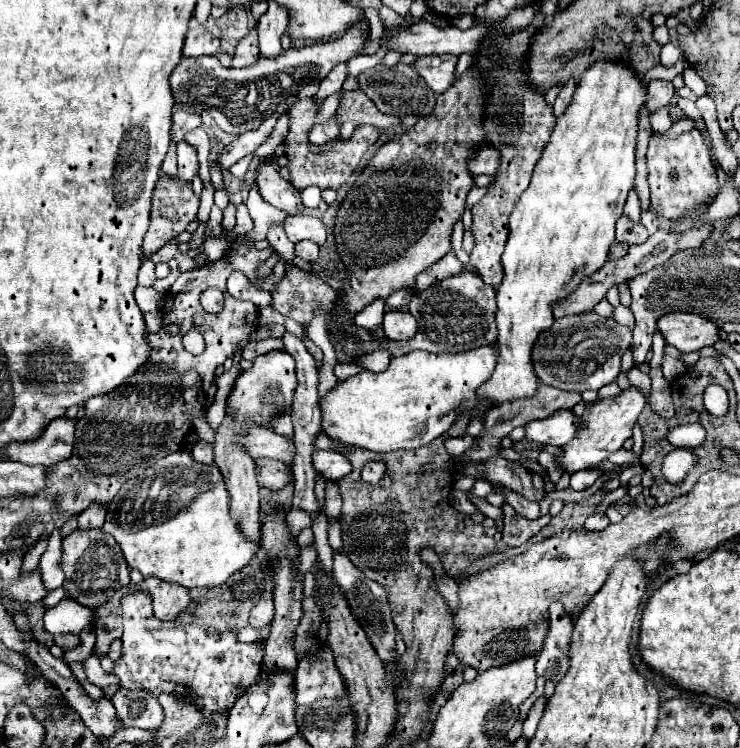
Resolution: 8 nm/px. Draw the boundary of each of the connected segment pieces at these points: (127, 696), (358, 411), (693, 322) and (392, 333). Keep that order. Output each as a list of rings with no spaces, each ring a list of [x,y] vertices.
[[[120,688],[114,694],[112,704],[124,728],[136,726],[142,730],[158,730],[164,720],[164,710],[160,702],[148,692],[130,692]]]
[[[482,346],[474,348],[474,352],[460,352],[460,354],[432,354],[414,350],[404,356],[392,358],[386,372],[362,372],[344,382],[338,382],[320,402],[322,408],[322,430],[326,436],[340,440],[348,446],[360,446],[374,452],[392,452],[392,450],[412,450],[430,444],[434,438],[446,434],[458,416],[466,412],[470,416],[482,418],[494,404],[490,400],[482,400],[476,394],[478,386],[484,384],[492,372],[494,364],[498,362],[498,348],[496,346]]]
[[[672,312],[658,320],[666,344],[680,352],[694,352],[706,346],[714,346],[720,340],[720,330],[714,322],[688,312]]]
[[[386,312],[382,328],[390,340],[410,340],[416,334],[416,320],[410,312]]]

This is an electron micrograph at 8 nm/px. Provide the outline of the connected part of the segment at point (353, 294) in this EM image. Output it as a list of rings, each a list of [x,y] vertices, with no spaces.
[[[472,70],[464,72],[458,82],[436,98],[432,116],[420,118],[414,128],[396,134],[392,140],[380,146],[364,166],[358,180],[352,184],[334,222],[334,242],[344,264],[344,286],[340,288],[340,298],[336,300],[336,308],[332,312],[336,326],[348,326],[354,316],[364,310],[364,306],[378,298],[386,300],[390,294],[402,288],[416,292],[414,280],[418,272],[424,272],[430,268],[430,264],[436,264],[452,250],[452,226],[462,218],[464,212],[458,212],[458,208],[464,210],[466,194],[472,188],[472,176],[466,166],[470,156],[474,156],[478,142],[484,140],[482,96],[484,86],[478,80],[478,74]]]

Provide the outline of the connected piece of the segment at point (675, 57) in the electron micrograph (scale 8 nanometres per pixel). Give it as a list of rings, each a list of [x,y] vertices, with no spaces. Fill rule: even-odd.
[[[666,44],[666,46],[662,46],[660,62],[662,62],[664,66],[672,66],[672,64],[676,64],[680,59],[682,59],[682,52],[680,49],[676,48],[674,44]]]

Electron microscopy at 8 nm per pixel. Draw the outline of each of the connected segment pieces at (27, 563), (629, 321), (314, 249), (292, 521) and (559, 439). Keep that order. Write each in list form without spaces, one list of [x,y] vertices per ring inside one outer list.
[[[40,538],[40,542],[36,544],[36,548],[32,548],[30,552],[26,552],[26,556],[24,556],[24,560],[22,560],[22,568],[20,568],[20,572],[22,572],[22,574],[32,572],[32,570],[36,570],[36,568],[38,568],[40,556],[44,554],[46,546],[48,546],[48,538],[44,538],[44,540]]]
[[[620,304],[618,308],[614,308],[612,318],[614,318],[616,322],[628,326],[628,328],[634,328],[634,316],[632,316],[632,312],[630,312],[630,308],[624,308],[622,304]]]
[[[302,240],[294,244],[294,252],[296,256],[300,256],[306,262],[314,262],[318,258],[318,244],[310,242],[310,240]]]
[[[290,508],[286,512],[286,528],[290,530],[294,544],[298,544],[298,534],[310,526],[312,526],[312,520],[310,516],[306,516],[306,512],[302,512],[302,508]]]
[[[562,410],[546,420],[532,420],[530,424],[524,426],[524,430],[526,430],[524,438],[528,442],[562,446],[576,436],[576,432],[580,430],[580,420],[574,418],[570,410]]]

